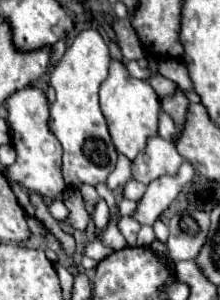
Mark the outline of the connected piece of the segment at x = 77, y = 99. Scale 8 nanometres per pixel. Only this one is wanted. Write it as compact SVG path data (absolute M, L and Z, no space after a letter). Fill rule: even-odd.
M83 29L75 35L73 43L67 47L65 55L57 61L51 71L51 87L57 91L57 99L51 105L49 129L63 145L63 177L67 185L81 183L105 183L107 175L115 169L117 151L111 143L105 117L99 109L97 91L107 79L109 71L109 47L95 29Z

